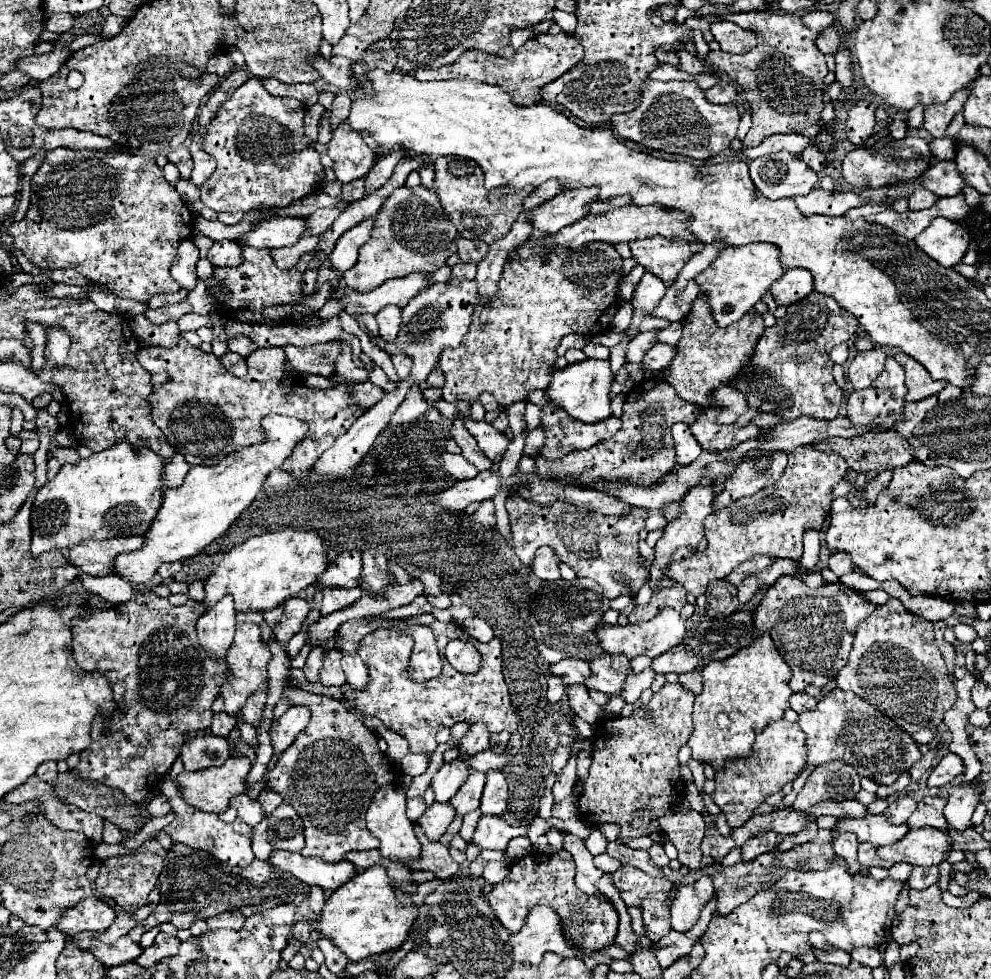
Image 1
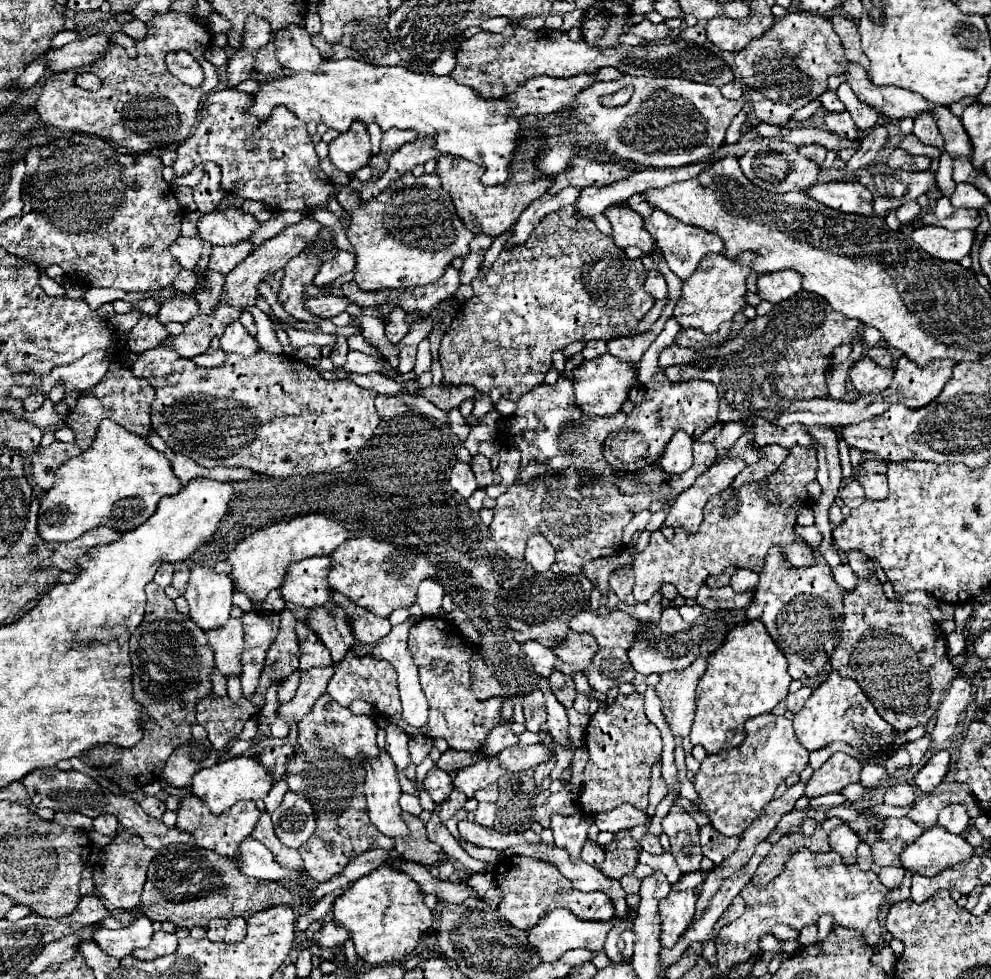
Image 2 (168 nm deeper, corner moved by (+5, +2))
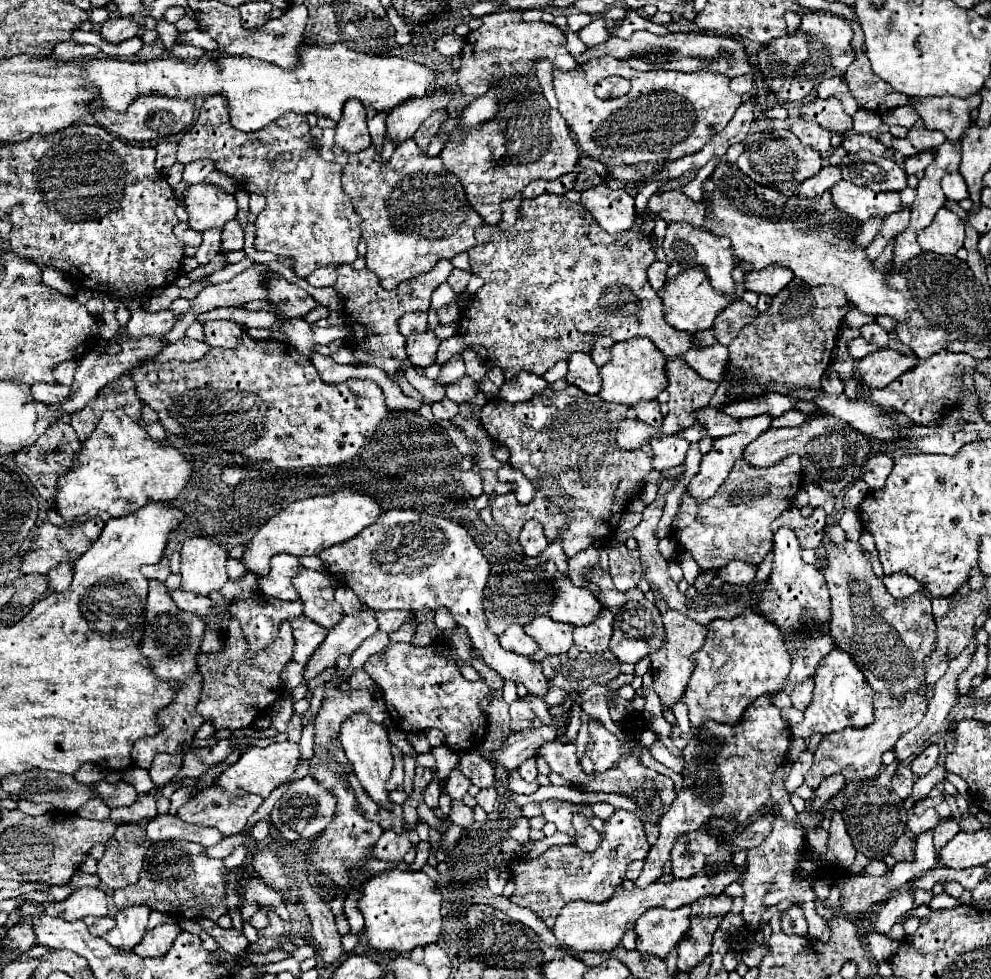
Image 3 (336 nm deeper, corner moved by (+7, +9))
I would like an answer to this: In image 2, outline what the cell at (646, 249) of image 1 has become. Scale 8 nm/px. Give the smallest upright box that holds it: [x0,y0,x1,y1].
[604,201,656,253]

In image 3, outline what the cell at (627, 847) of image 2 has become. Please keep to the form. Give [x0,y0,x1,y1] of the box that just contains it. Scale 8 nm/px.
[510,810,650,928]

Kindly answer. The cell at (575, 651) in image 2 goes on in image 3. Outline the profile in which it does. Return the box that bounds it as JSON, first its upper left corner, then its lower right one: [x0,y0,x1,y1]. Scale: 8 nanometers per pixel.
[524,616,574,662]

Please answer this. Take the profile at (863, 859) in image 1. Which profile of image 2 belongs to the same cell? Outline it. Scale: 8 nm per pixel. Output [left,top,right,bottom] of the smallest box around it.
[872,841,908,867]

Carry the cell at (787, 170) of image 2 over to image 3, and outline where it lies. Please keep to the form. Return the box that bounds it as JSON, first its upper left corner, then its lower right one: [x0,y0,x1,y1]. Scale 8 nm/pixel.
[736,130,822,186]

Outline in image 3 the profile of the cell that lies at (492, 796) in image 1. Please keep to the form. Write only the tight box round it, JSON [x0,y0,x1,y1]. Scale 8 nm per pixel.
[458,750,494,790]

